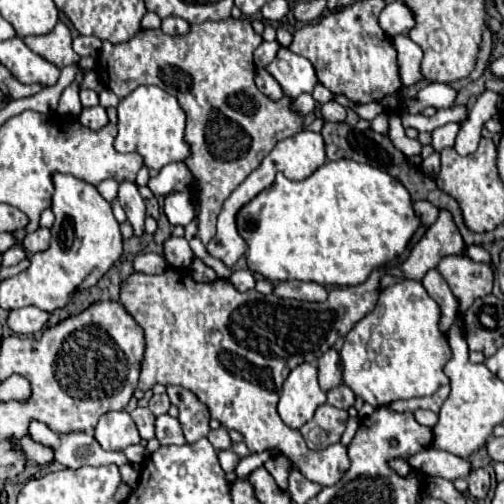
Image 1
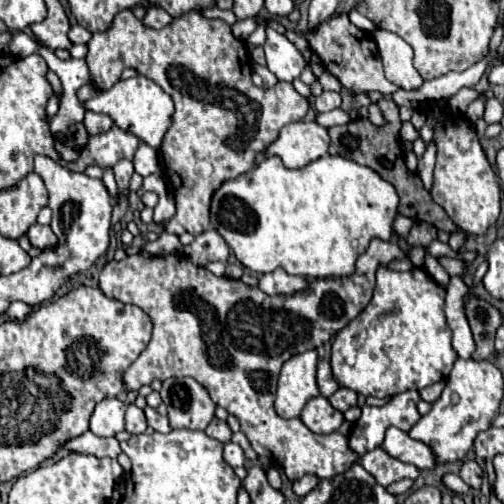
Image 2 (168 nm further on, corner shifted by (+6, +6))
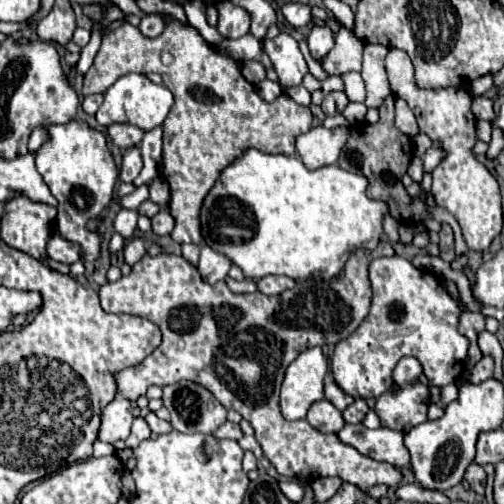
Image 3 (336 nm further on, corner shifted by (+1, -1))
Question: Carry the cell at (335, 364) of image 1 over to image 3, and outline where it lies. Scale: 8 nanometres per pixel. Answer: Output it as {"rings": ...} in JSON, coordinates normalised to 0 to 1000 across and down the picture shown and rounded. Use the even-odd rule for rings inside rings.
{"rings":[[[651,740],[647,752],[643,752],[643,780],[647,780],[647,792],[651,792],[663,808],[671,808],[675,815],[683,815],[694,800],[702,800],[702,788],[687,784],[687,780],[667,764],[667,756],[663,756],[663,748],[659,748],[655,740]]]}

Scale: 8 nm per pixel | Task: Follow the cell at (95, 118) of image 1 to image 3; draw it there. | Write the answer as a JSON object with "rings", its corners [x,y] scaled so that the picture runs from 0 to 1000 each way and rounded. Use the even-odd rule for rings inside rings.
{"rings":[[[218,248],[214,252],[214,272],[234,292],[254,296],[262,288],[278,288],[278,280],[286,272],[286,256],[278,256],[270,248]]]}

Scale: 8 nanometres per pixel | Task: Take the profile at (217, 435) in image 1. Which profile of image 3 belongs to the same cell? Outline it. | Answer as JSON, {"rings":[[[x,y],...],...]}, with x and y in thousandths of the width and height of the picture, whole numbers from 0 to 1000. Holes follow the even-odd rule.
{"rings":[[[448,835],[448,839],[425,859],[425,867],[433,867],[433,871],[468,871],[468,875],[472,875],[472,871],[480,867],[480,851],[476,851],[476,843]]]}

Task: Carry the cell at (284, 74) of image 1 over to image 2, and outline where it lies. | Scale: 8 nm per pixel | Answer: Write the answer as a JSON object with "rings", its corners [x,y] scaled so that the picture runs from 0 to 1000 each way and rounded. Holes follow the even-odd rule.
{"rings":[[[530,56],[530,79],[522,87],[530,135],[562,163],[581,163],[605,139],[605,119],[593,99],[554,63]]]}

